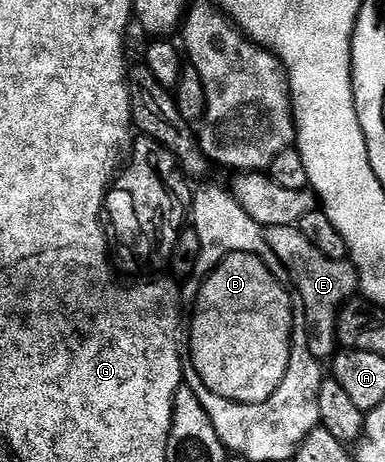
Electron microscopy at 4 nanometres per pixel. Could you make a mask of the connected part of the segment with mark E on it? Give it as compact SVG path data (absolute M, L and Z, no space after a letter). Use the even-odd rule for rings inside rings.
M293 225L264 229L263 238L269 243L269 251L273 251L273 255L277 255L279 262L291 273L297 301L305 315L309 351L320 363L334 358L337 352L335 327L339 322L339 311L356 296L359 289L359 274L355 266L350 260L325 259L325 255L321 255L321 251L317 251L317 247L313 247L313 243L309 243L309 239L305 239L305 235L301 235L299 228Z

